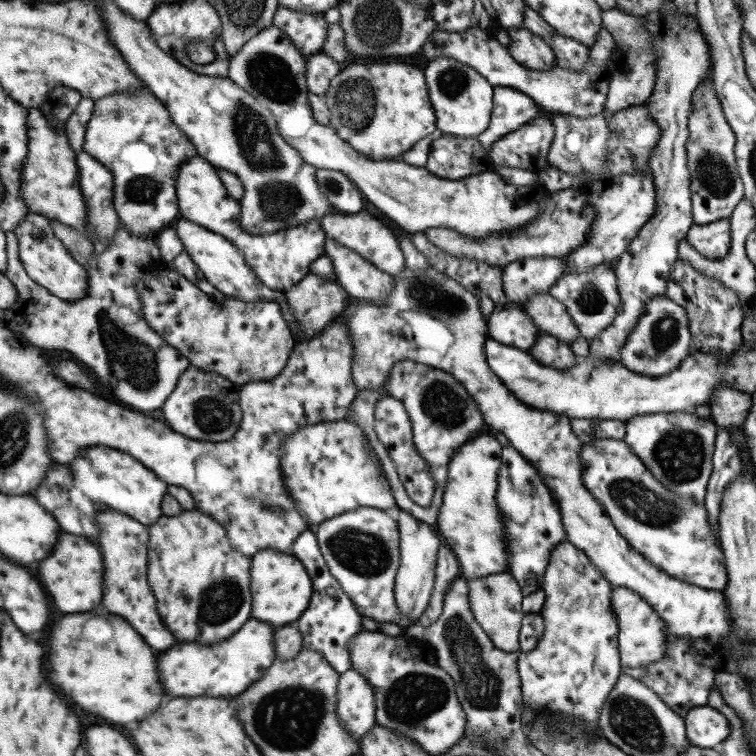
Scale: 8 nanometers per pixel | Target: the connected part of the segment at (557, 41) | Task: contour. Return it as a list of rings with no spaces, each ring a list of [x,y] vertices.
[[[554,34],[549,42],[554,54],[554,64],[570,70],[582,70],[588,61],[588,47],[560,34]]]

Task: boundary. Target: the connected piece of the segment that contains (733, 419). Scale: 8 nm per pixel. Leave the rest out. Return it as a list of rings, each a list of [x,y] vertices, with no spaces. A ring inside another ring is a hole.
[[[720,386],[708,400],[712,422],[716,426],[739,426],[746,419],[752,398],[740,390]]]

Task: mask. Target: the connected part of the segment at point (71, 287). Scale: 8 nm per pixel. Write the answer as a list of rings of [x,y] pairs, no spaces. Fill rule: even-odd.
[[[31,213],[13,228],[13,235],[17,238],[17,256],[27,276],[39,286],[49,291],[59,300],[75,302],[85,298],[88,288],[88,274],[86,270],[67,252],[63,243],[53,234],[49,221],[39,214]]]

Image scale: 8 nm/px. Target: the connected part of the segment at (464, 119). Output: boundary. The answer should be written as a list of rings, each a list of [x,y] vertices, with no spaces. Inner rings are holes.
[[[438,56],[425,66],[423,74],[425,74],[429,100],[435,110],[435,126],[441,132],[475,139],[488,127],[492,114],[494,86],[490,85],[478,72],[452,58]]]

